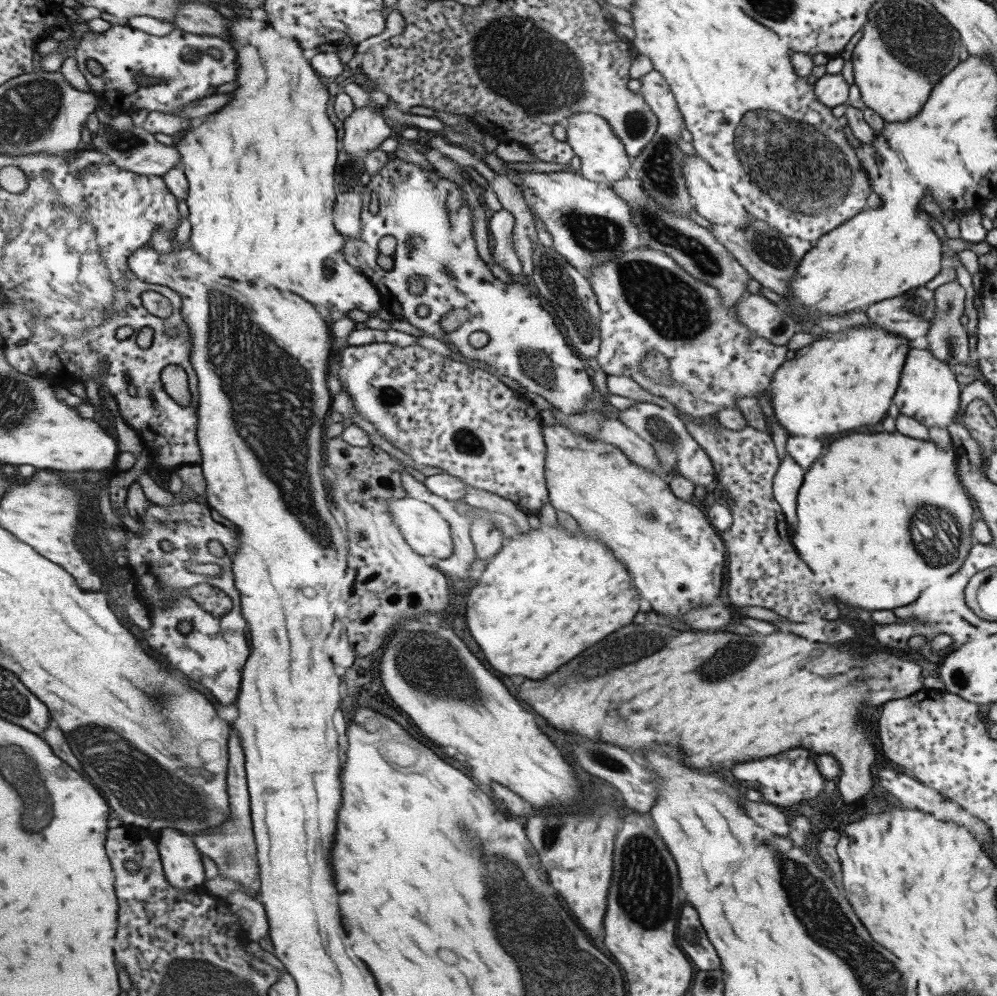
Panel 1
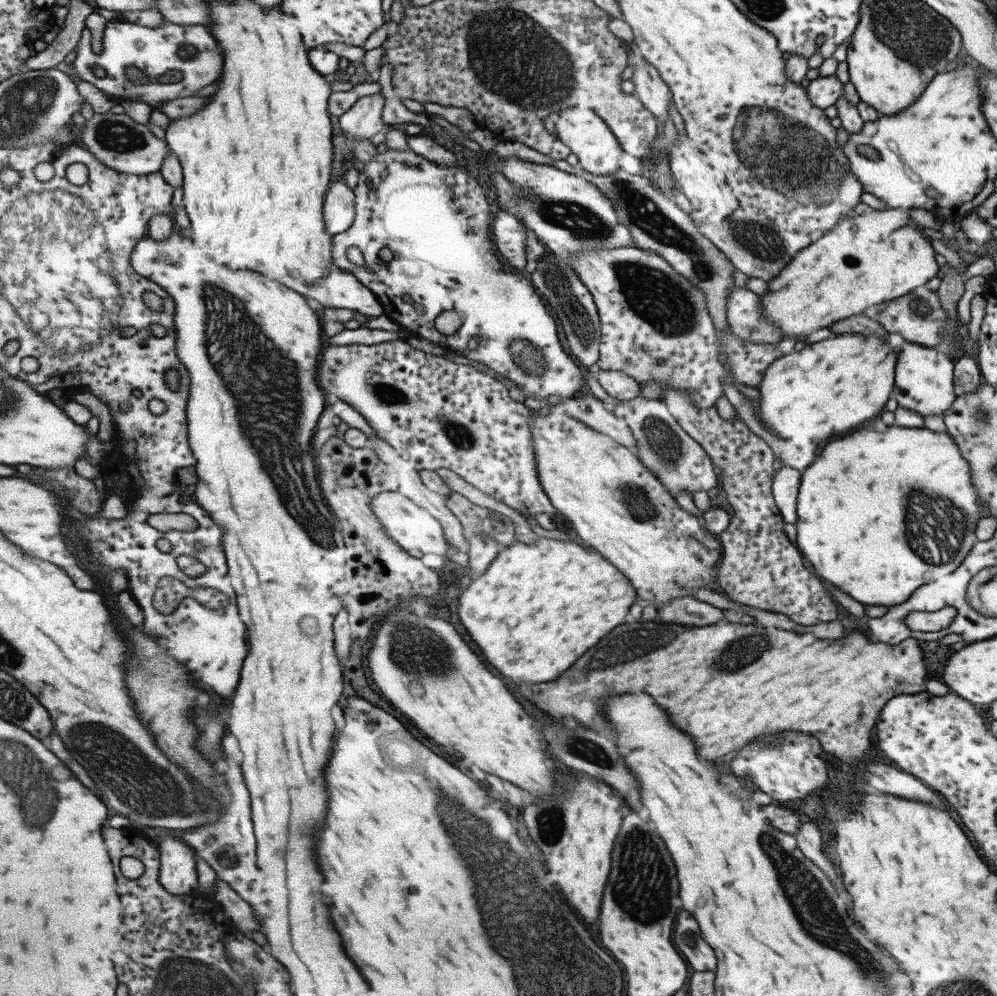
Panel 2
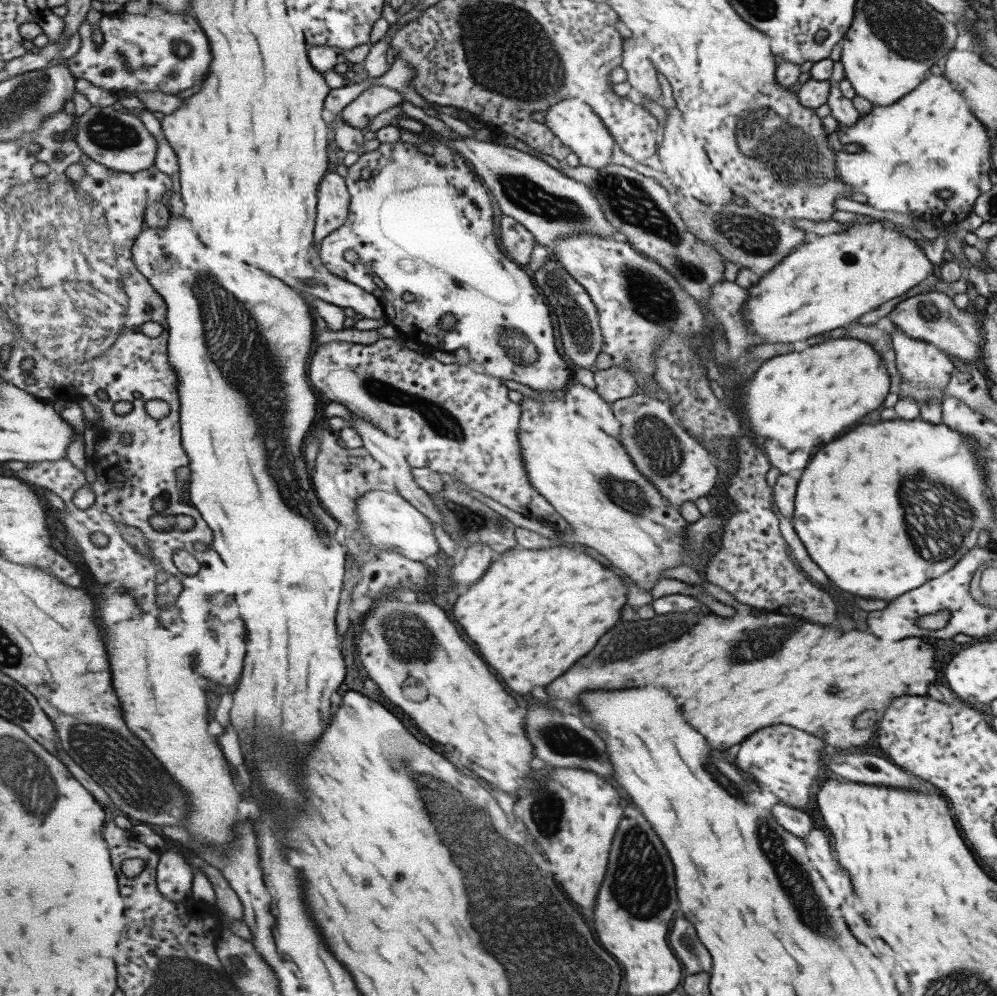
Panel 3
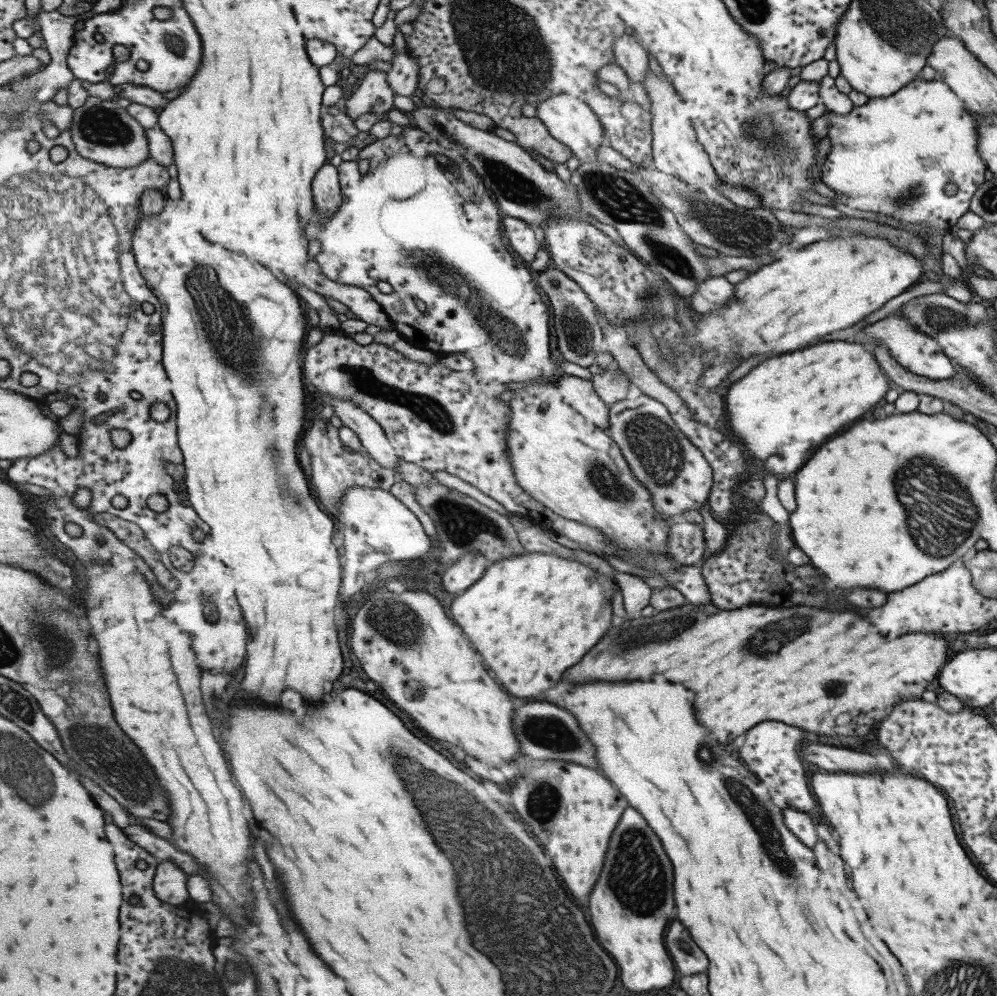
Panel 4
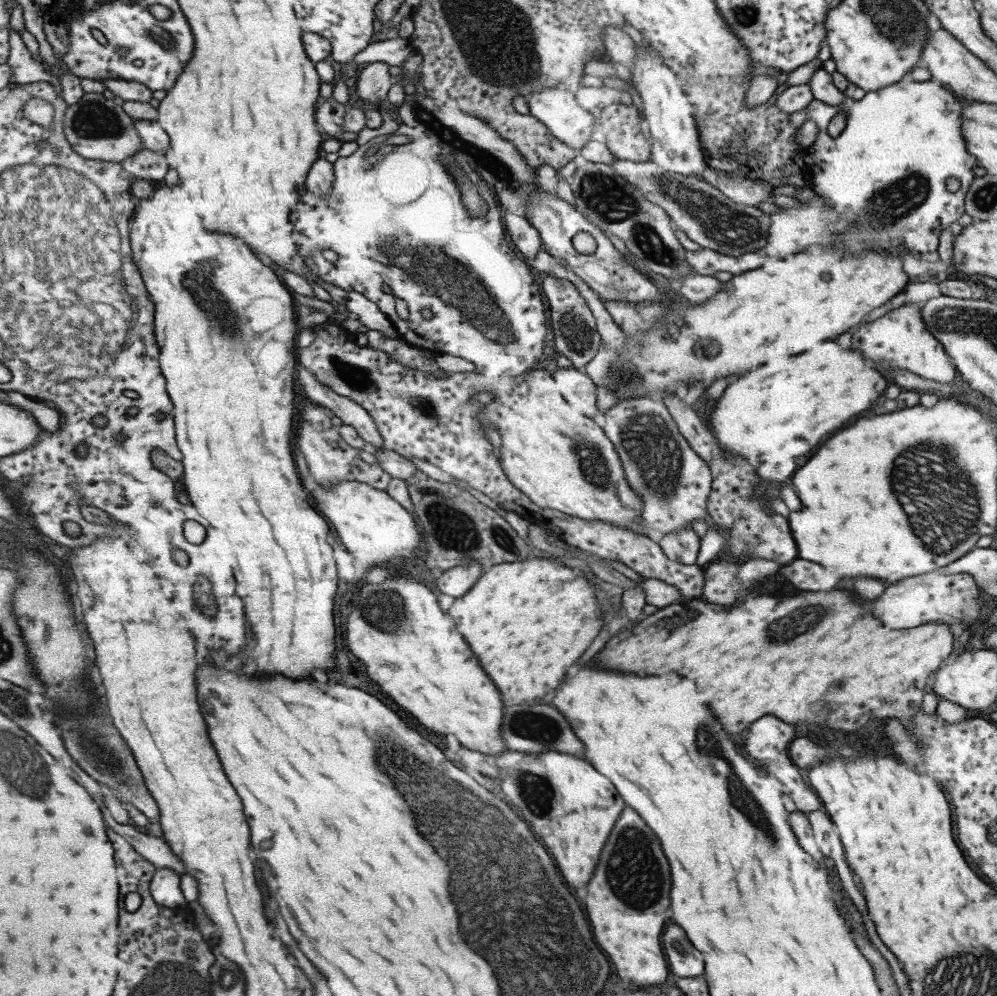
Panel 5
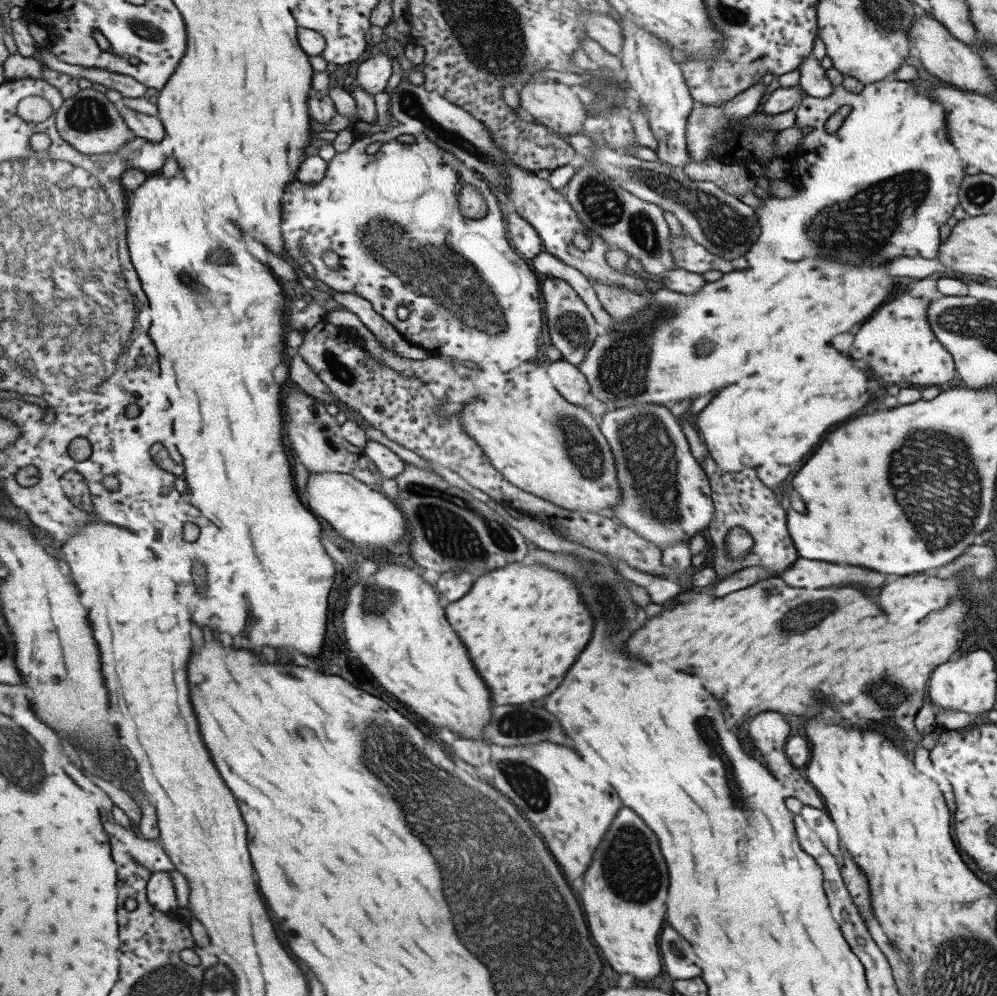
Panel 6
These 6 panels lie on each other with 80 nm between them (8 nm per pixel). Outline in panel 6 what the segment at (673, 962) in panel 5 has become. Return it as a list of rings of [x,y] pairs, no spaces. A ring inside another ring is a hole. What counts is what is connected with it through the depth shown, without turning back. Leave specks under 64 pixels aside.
[[[669,926],[659,934],[659,954],[663,970],[671,978],[689,980],[691,976],[695,978],[701,974],[699,966],[695,966],[697,956],[693,956],[689,944],[681,940],[681,936],[677,936],[677,932],[673,932]]]

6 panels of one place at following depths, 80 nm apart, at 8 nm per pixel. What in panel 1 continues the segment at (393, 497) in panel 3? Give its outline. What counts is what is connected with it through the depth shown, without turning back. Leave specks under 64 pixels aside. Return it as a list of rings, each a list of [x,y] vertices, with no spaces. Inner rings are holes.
[[[407,496],[391,501],[388,504],[388,509],[395,524],[404,533],[405,540],[421,556],[435,556],[443,560],[455,552],[456,544],[452,539],[452,525],[443,517],[443,514],[430,504]]]

